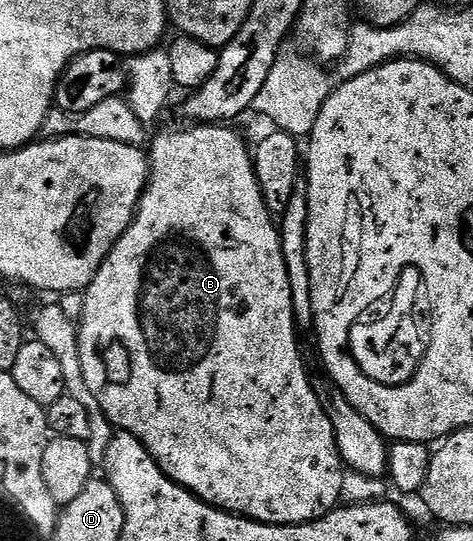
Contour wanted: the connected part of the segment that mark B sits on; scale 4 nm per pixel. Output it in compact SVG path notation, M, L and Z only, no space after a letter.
M197 124L188 128L192 129L160 133L153 139L148 153L148 185L144 188L140 206L136 208L128 230L116 240L108 258L88 288L83 290L84 314L78 317L82 375L86 375L90 395L98 399L98 407L102 407L113 426L137 437L174 484L188 489L200 501L215 509L223 509L225 513L249 517L264 525L305 525L331 513L341 504L340 492L344 489L346 466L340 460L334 427L330 427L330 419L326 411L322 411L322 403L318 403L318 395L312 390L313 378L308 377L304 357L300 354L300 341L296 338L298 326L292 310L290 279L286 275L280 231L258 187L250 145L232 127L223 124Z

